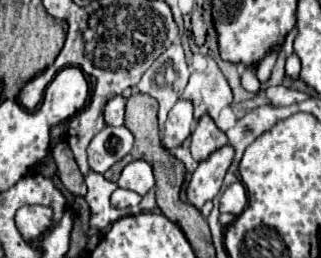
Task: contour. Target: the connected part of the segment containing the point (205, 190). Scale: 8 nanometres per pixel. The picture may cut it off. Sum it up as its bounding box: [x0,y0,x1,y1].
[189,146,233,210]

